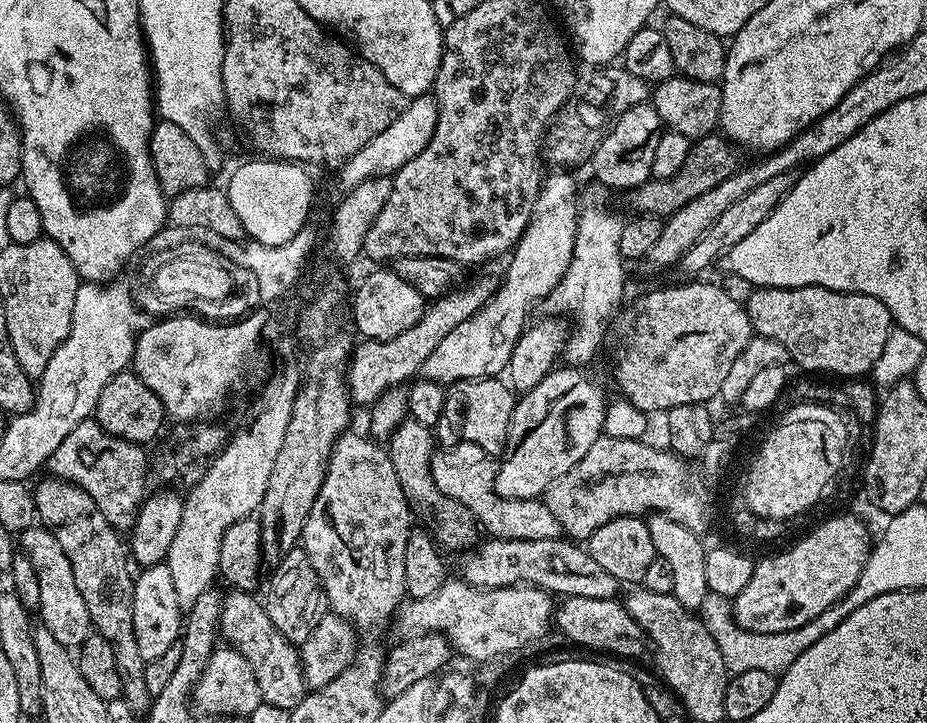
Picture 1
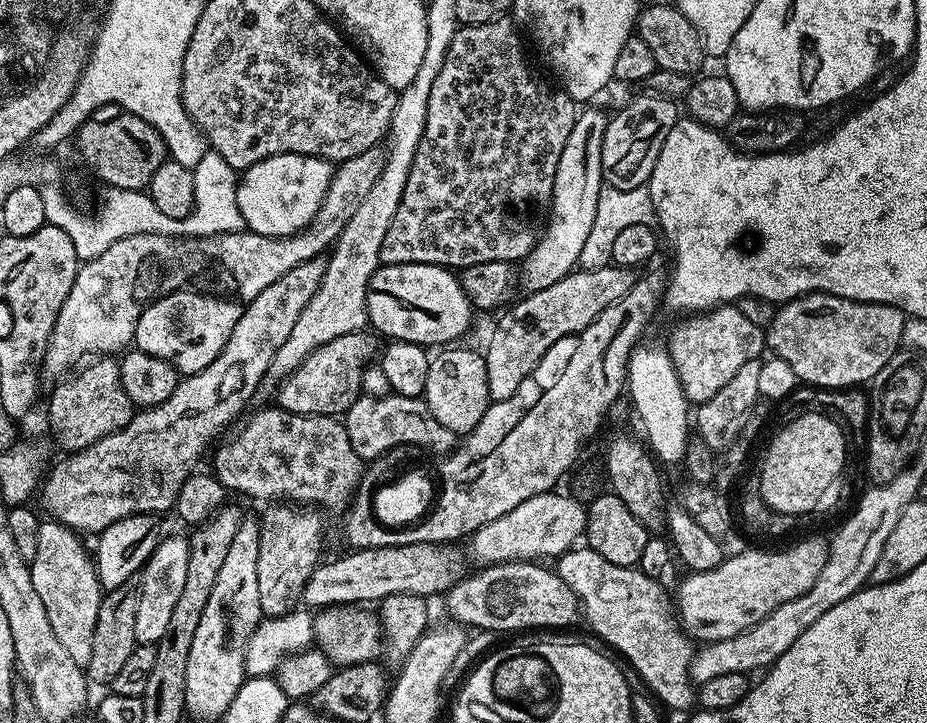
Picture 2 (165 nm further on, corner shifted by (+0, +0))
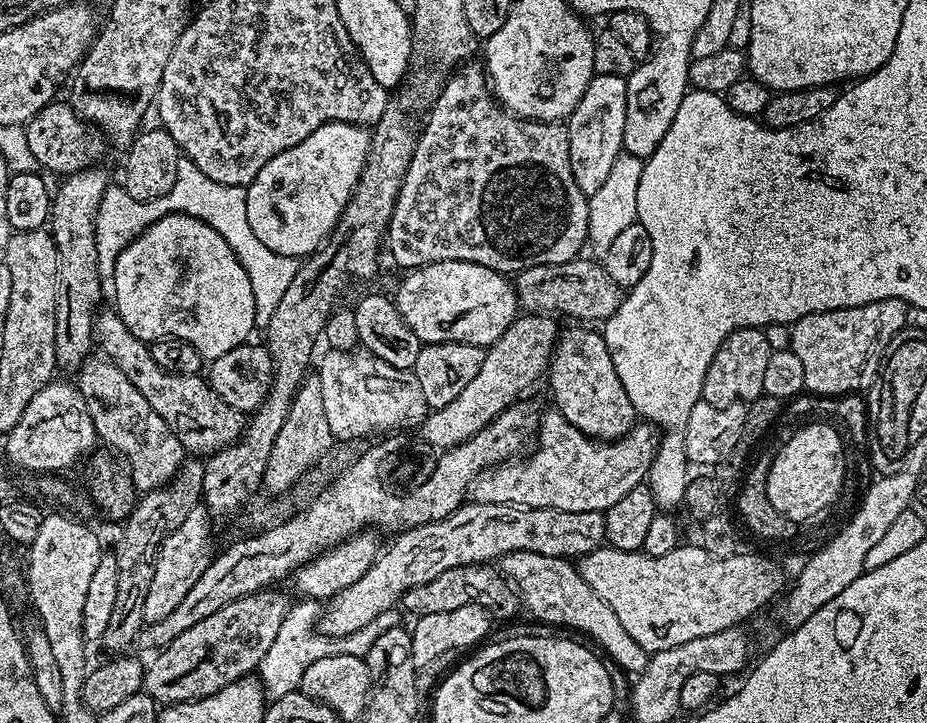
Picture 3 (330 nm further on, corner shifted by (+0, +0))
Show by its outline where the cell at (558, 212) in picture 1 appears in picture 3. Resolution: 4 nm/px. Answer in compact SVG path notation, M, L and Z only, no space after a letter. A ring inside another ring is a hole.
M593 75L586 86L586 94L582 94L578 106L566 121L570 142L570 170L574 174L574 182L578 182L586 197L600 189L602 181L610 174L623 149L627 89L628 82L623 76Z

